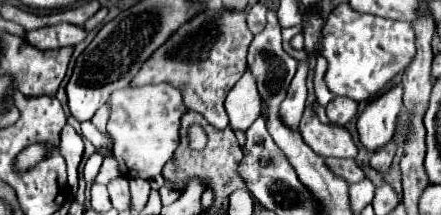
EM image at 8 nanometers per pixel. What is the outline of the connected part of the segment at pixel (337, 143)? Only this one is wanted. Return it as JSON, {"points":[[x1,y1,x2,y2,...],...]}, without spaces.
{"points":[[309,54,309,73,306,80,308,89,308,105,304,111,304,117,300,121,300,133,304,137,304,143,320,157,338,157,338,159,356,159,358,147,346,127,338,125,324,125,318,121,312,107,316,105,314,99,313,77,317,56]]}

